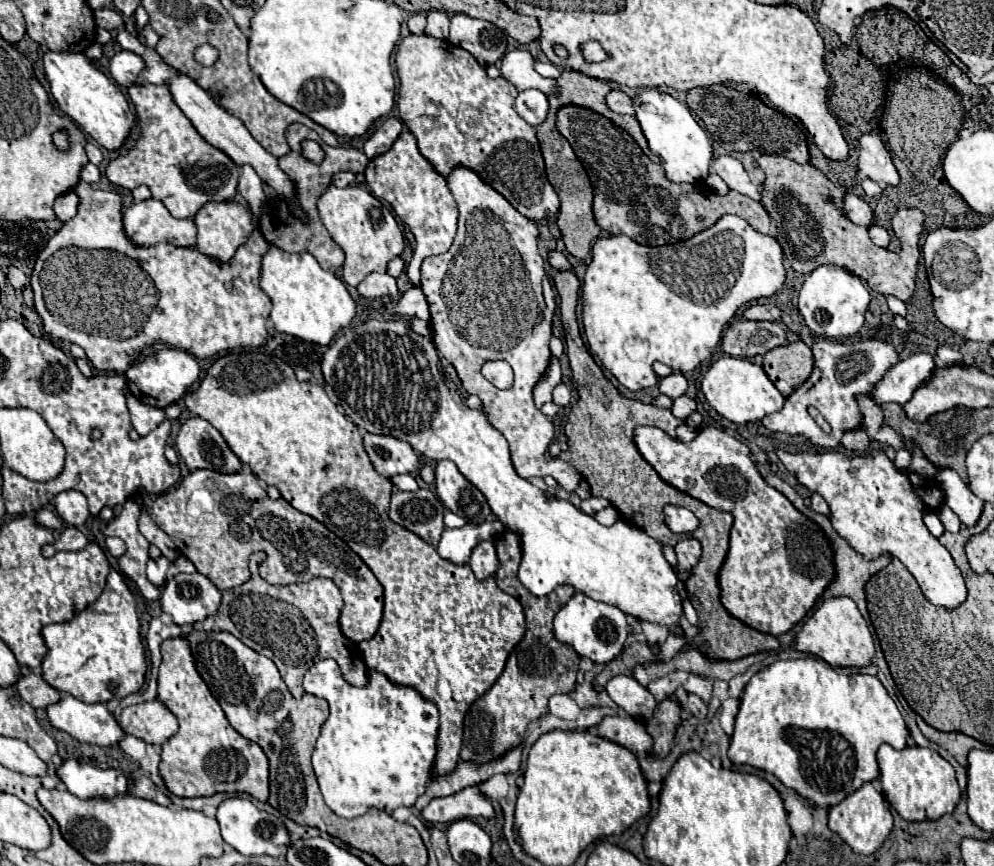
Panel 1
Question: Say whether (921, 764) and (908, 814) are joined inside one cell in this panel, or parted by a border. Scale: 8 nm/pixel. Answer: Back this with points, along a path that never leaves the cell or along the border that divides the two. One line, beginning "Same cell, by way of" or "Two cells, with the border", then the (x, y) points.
Same cell, by way of (922, 793), (906, 811)

